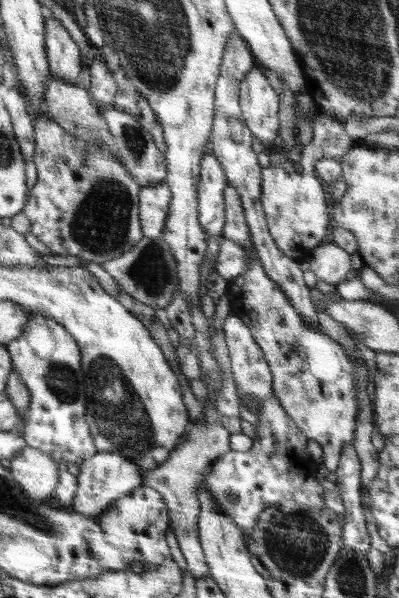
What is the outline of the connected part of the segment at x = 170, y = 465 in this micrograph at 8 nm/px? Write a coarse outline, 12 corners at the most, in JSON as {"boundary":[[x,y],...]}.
{"boundary":[[204,403],[188,440],[143,476],[163,497],[195,582],[209,573],[199,542],[197,485],[230,452]]}

